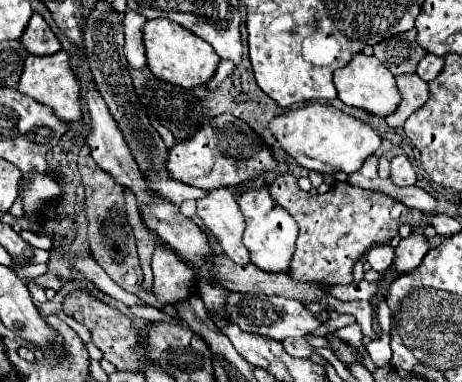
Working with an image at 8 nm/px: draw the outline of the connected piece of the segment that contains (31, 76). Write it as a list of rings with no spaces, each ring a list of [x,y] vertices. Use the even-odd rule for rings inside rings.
[[[64,50],[52,54],[52,56],[28,56],[24,72],[18,82],[18,90],[30,98],[34,98],[38,104],[48,106],[56,110],[56,116],[64,122],[76,122],[82,118],[80,110],[80,84],[70,68],[68,54]]]

